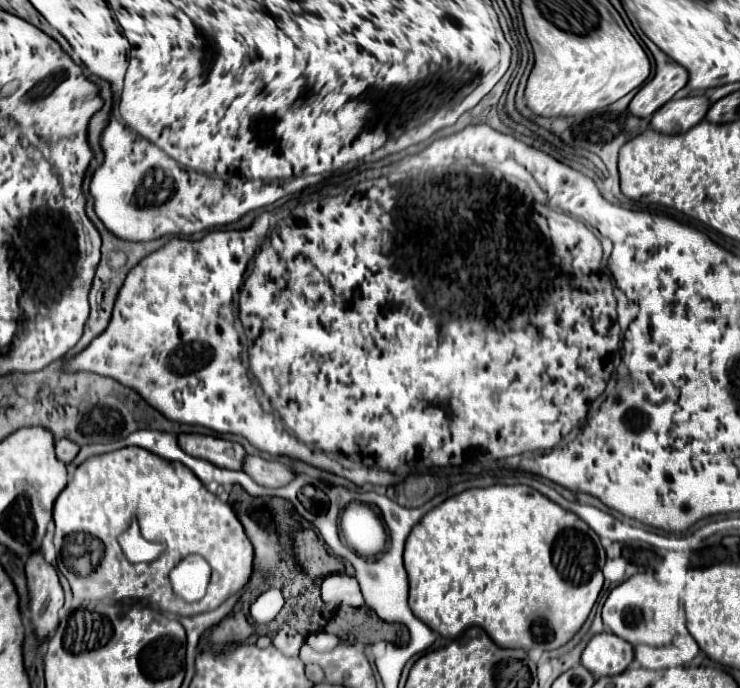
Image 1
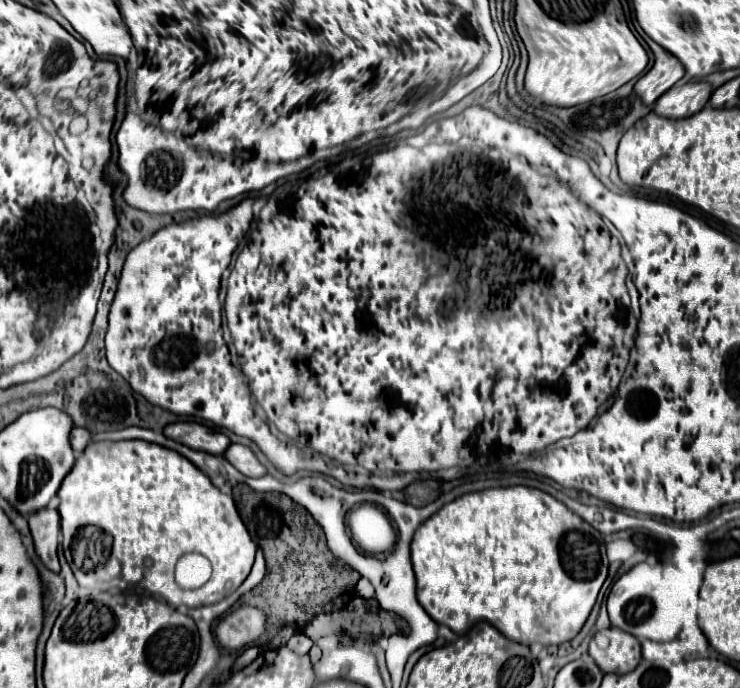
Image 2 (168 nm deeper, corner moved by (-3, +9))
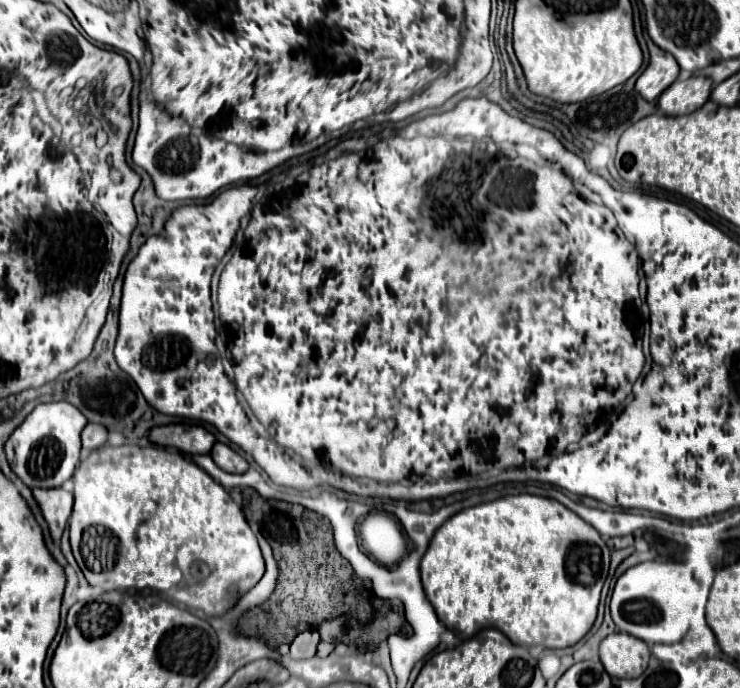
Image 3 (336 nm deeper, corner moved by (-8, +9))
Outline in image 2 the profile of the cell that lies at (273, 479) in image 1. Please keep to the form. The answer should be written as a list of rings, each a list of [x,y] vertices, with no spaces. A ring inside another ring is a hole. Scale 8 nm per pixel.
[[[228,445],[228,449],[224,451],[224,457],[226,457],[226,461],[230,465],[234,465],[246,477],[262,477],[262,475],[266,475],[266,469],[258,463],[254,453],[244,445]]]

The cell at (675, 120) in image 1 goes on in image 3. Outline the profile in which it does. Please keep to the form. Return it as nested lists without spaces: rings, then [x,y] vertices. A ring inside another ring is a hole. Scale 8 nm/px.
[[[689,77],[687,81],[675,81],[661,97],[657,107],[663,115],[689,115],[709,101],[713,81],[709,77]]]

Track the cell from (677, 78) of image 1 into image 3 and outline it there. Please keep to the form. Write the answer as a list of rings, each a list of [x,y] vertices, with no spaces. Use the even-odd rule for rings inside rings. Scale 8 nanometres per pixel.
[[[653,41],[647,43],[649,45],[649,65],[647,69],[641,73],[641,77],[635,83],[635,89],[641,93],[641,97],[645,97],[647,101],[657,101],[657,97],[671,85],[677,81],[679,77],[679,65],[675,61],[675,57],[663,49],[659,49]]]

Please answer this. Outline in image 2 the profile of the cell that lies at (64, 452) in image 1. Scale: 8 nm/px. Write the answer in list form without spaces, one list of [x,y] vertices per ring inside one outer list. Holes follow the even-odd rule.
[[[74,427],[74,429],[72,429],[72,433],[70,433],[70,443],[72,443],[72,449],[74,449],[76,453],[82,453],[84,447],[88,445],[88,441],[90,441],[90,433],[88,433],[86,429],[80,429],[80,427]]]

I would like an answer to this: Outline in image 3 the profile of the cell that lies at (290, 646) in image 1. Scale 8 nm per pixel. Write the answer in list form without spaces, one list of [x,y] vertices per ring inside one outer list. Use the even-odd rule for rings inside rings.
[[[317,629],[299,633],[299,635],[293,639],[293,643],[291,643],[289,657],[293,657],[293,659],[309,659],[309,657],[313,657],[319,641],[321,641],[321,637],[319,637],[319,631],[317,631]]]

